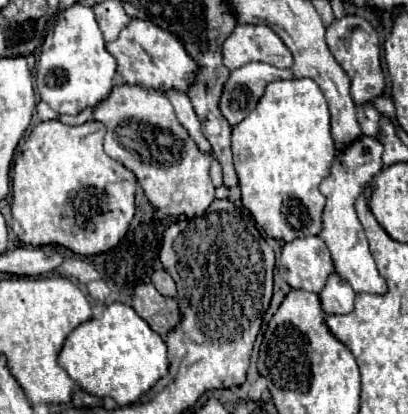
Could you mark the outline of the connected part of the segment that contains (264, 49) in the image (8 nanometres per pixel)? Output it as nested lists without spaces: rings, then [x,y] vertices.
[[[238,24],[222,46],[222,60],[228,70],[248,62],[268,62],[276,68],[292,66],[290,50],[264,24]]]

